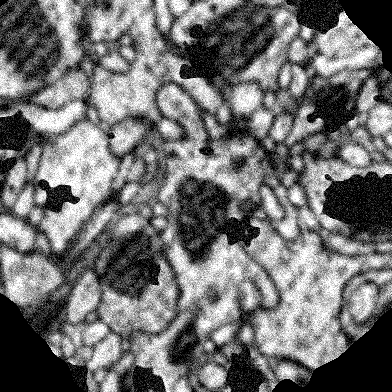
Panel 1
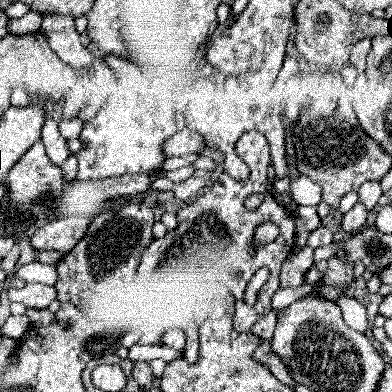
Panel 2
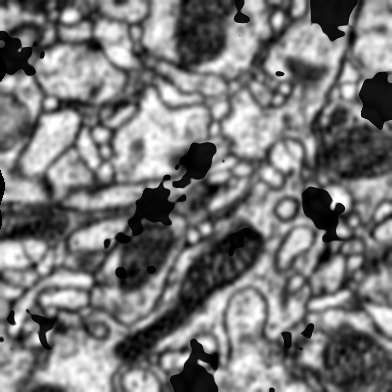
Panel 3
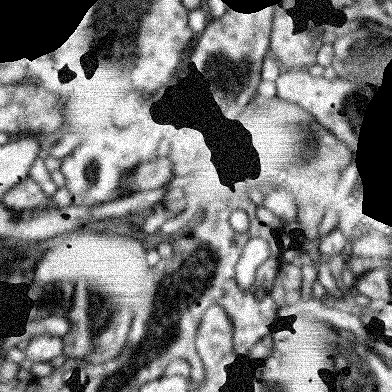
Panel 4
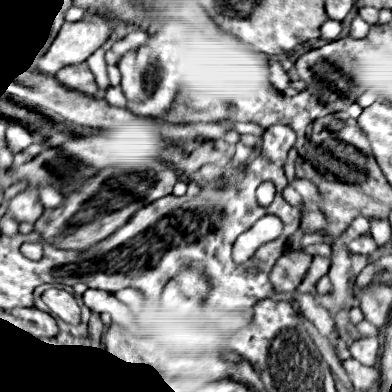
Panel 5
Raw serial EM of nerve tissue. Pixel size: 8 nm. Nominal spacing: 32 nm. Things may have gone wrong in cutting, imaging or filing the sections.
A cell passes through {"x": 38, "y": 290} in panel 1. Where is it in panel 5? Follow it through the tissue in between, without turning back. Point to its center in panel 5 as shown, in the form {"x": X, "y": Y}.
{"x": 79, "y": 77}

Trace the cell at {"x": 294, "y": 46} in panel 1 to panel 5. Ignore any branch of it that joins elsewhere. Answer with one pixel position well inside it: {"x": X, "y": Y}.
{"x": 381, "y": 233}

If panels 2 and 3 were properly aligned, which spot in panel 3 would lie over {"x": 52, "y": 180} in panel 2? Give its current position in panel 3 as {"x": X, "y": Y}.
{"x": 86, "y": 185}

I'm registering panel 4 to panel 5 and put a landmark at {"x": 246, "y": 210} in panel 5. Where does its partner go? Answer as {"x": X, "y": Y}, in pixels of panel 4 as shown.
{"x": 230, "y": 241}

